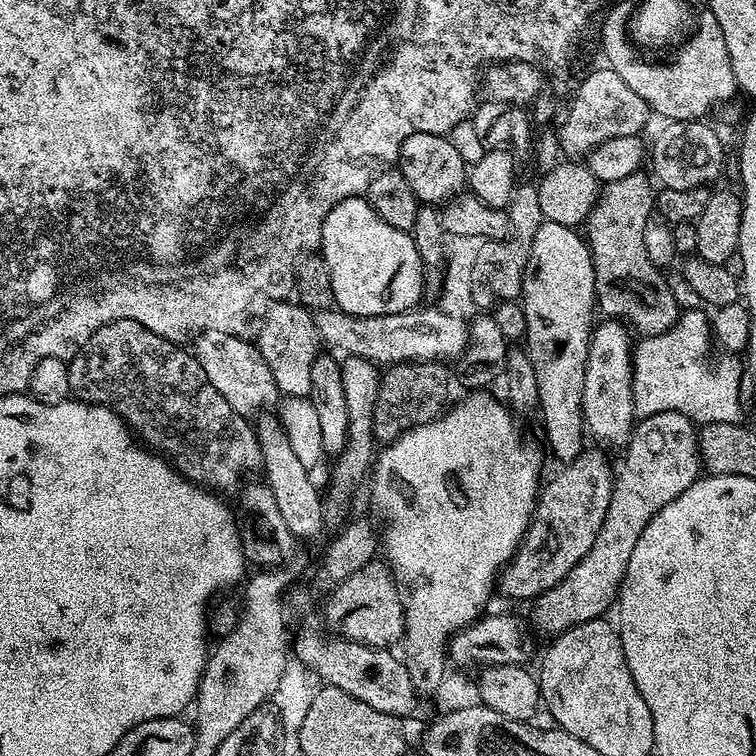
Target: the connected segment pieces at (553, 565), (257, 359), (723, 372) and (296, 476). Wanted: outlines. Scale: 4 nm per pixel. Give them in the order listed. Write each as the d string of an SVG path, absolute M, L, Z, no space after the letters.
M599 447L590 448L567 461L561 467L564 469L541 487L528 532L498 577L499 591L504 591L510 599L531 602L546 590L558 586L558 582L586 558L586 550L594 546L606 510L610 510L614 464L603 456L605 453Z
M200 334L195 337L196 340L196 348L194 347L194 355L196 360L202 366L202 370L206 370L206 378L210 378L210 386L214 386L214 390L218 390L218 394L222 394L222 398L226 398L226 402L230 402L230 406L232 407L233 412L237 412L239 416L245 418L252 418L255 417L257 414L255 412L260 412L263 408L268 408L277 403L278 400L278 393L276 390L276 383L274 382L274 378L270 374L270 366L266 366L266 362L262 358L262 354L260 353L260 349L256 347L255 343L249 342L247 344L247 339L244 336L222 336L219 337L215 334Z
M702 308L683 311L674 326L662 335L641 337L635 343L632 363L632 401L636 416L644 419L670 412L686 414L702 426L741 423L743 361L735 355L724 354L713 364L709 354L713 346L711 317Z
M279 419L255 421L256 438L260 447L260 463L262 465L263 479L270 490L274 490L274 499L278 502L278 510L290 526L293 537L308 540L326 528L324 523L324 502L321 489L316 489L312 481L313 473L302 462L298 462L294 450L290 450L290 438L286 438L284 427Z

